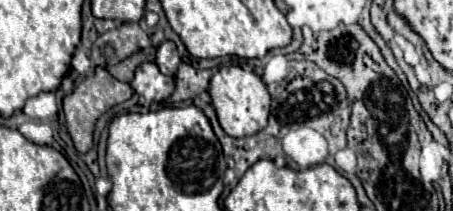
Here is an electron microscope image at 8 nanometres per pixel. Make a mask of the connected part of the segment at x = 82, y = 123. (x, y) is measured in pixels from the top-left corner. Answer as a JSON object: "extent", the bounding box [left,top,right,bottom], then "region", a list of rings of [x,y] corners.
{"extent":[64,68,132,152],"region":[[[96,68],[92,76],[88,76],[82,84],[76,86],[76,90],[72,94],[68,94],[64,98],[64,114],[66,114],[66,126],[68,126],[68,134],[76,146],[78,152],[88,152],[92,148],[92,132],[94,132],[94,124],[96,120],[112,106],[128,100],[132,96],[132,88],[126,82],[116,80],[114,76],[110,76],[110,72],[106,68]]]}

